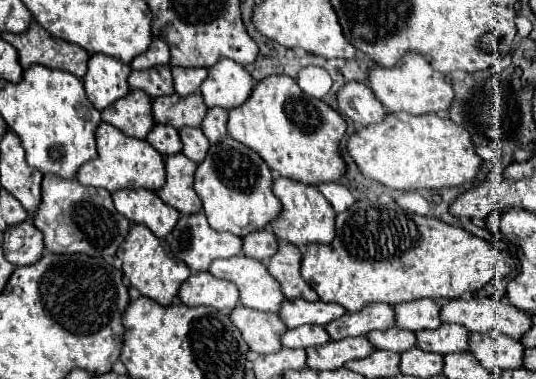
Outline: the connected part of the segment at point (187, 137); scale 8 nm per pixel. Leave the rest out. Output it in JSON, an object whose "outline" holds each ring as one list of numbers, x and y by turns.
{"outline":[[181,128,181,142,183,142,183,154,191,158,193,162,201,164,207,156,209,140,203,136,201,128]]}

